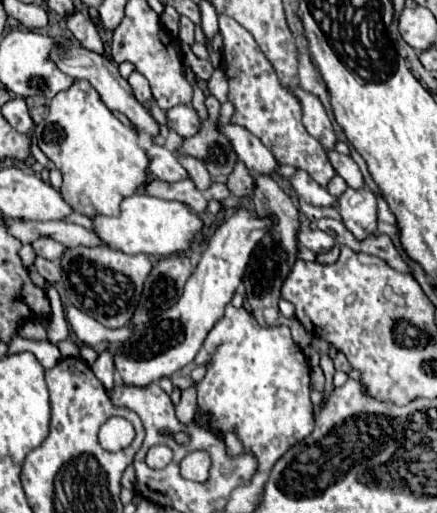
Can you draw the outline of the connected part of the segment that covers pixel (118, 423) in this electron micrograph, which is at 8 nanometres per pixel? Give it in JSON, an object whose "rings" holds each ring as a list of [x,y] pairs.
{"rings":[[[109,418],[99,430],[99,442],[103,448],[121,450],[131,442],[131,426],[123,418]]]}

